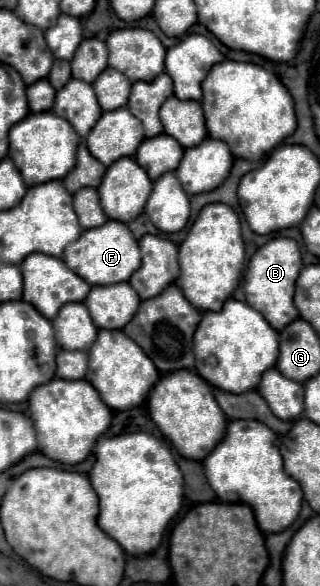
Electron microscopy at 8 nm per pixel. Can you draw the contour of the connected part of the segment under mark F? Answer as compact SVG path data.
M108 220L98 228L84 230L82 236L66 248L64 262L90 286L104 286L130 280L130 274L134 274L134 270L138 270L138 266L142 264L142 256L140 246L132 236L132 232L126 228L126 224Z

